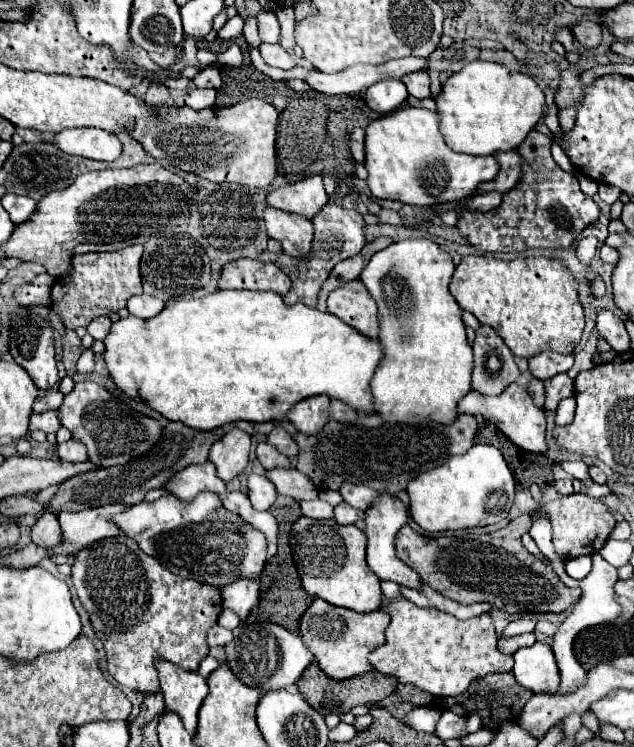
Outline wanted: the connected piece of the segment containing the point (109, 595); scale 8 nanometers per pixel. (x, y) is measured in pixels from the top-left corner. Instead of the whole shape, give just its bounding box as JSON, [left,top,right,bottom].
[71,534,221,692]

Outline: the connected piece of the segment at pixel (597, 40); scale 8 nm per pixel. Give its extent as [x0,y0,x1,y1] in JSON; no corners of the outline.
[571,20,601,50]

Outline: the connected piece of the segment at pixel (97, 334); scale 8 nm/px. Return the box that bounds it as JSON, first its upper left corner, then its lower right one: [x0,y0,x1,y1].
[87,318,111,340]

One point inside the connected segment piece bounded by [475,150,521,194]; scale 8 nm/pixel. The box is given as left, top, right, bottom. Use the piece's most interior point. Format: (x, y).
(509, 163)

